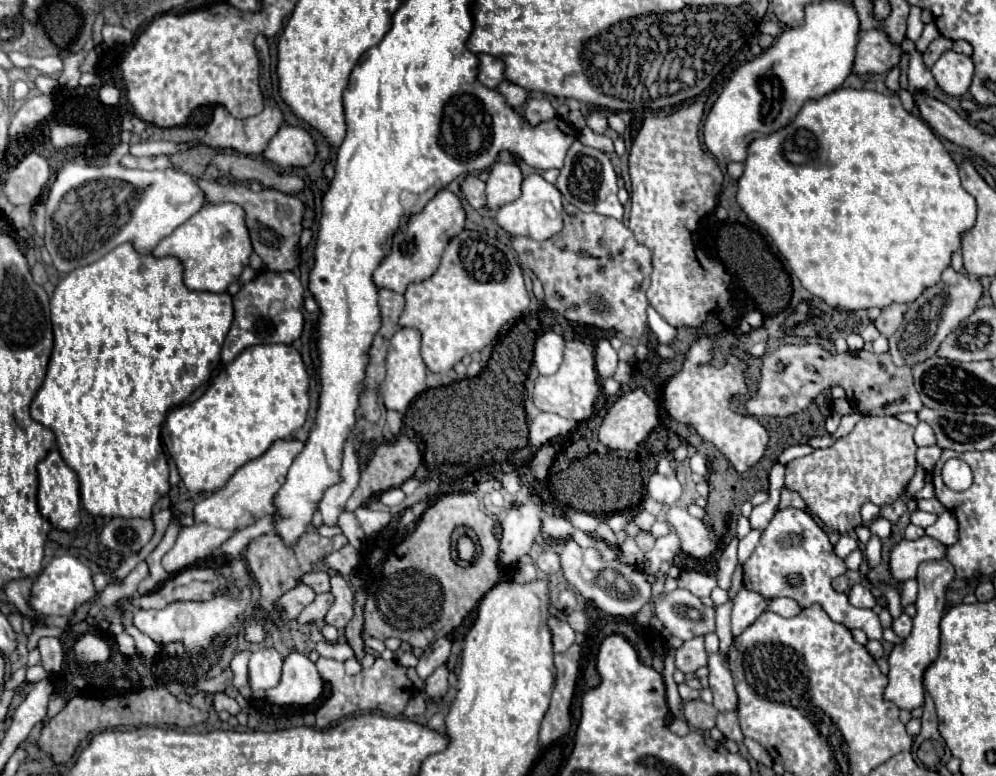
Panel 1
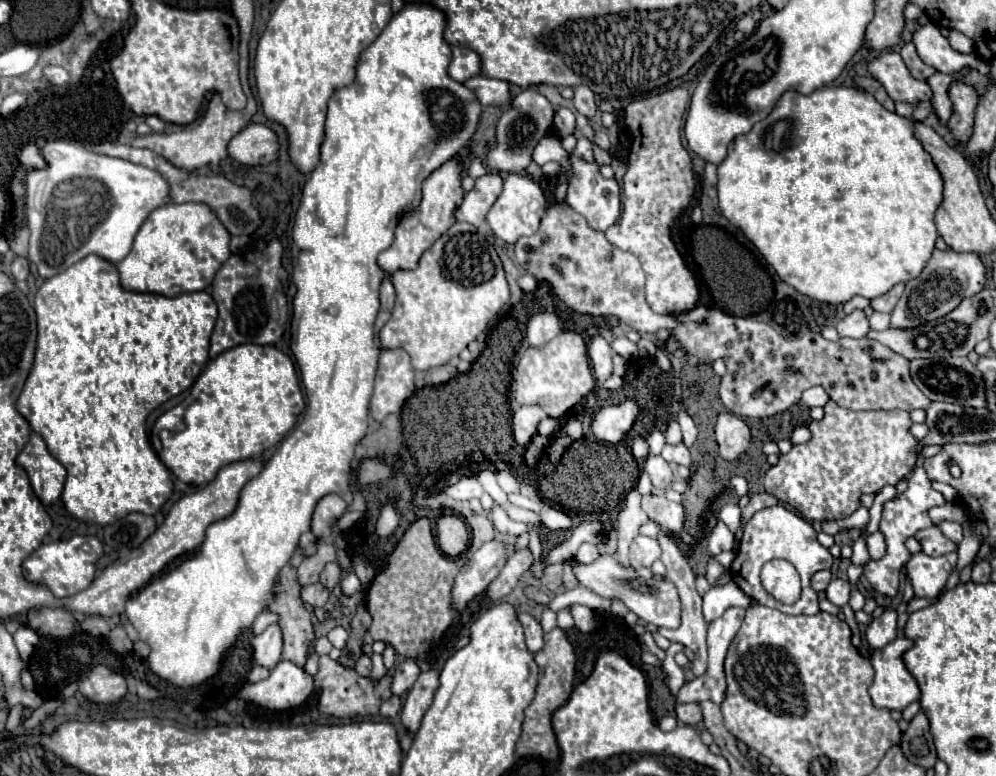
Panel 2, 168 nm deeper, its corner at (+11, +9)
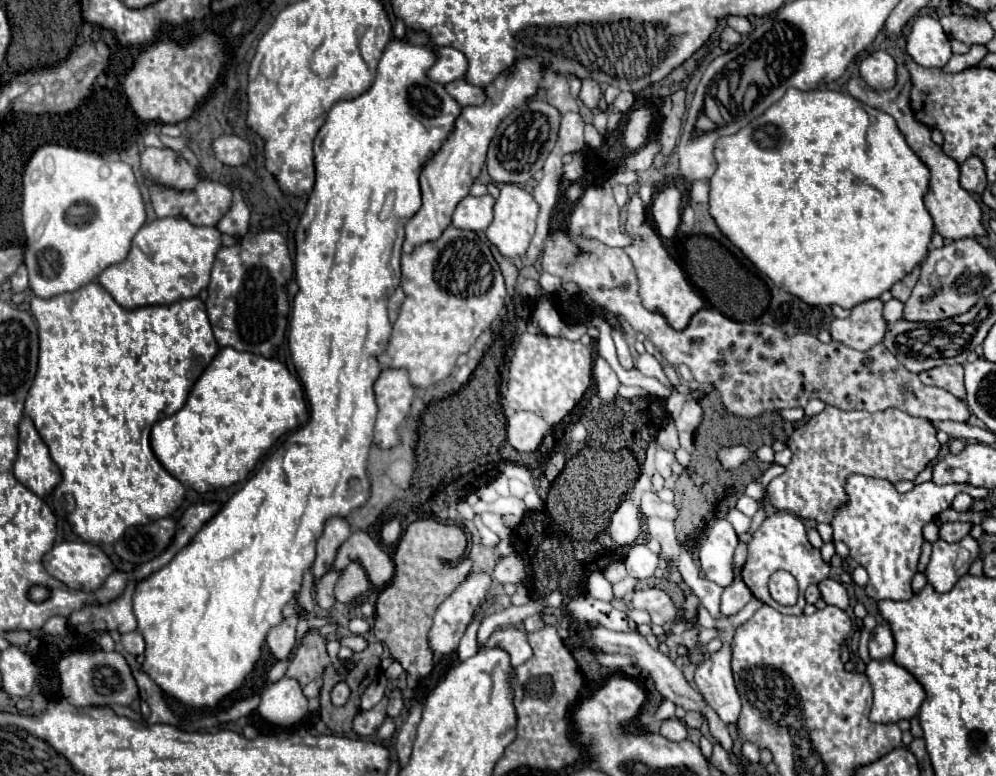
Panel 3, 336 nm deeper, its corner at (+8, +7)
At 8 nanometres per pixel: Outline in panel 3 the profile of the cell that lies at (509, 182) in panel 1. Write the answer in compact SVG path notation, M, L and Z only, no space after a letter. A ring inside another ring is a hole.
M491 195L465 197L463 201L459 201L451 225L467 231L485 231L493 221L493 203L495 199Z

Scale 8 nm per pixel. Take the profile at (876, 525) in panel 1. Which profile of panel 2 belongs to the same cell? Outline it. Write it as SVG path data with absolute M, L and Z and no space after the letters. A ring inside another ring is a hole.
M860 533L858 539L854 541L854 553L852 553L852 563L856 565L866 565L868 563L868 549L866 549L866 535Z

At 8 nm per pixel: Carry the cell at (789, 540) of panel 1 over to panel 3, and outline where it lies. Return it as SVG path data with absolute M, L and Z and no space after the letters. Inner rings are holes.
M775 513L773 517L765 519L763 525L753 533L753 539L749 543L749 557L747 557L747 563L741 571L743 575L743 581L747 583L747 587L753 591L755 597L759 597L763 603L767 603L769 607L785 613L785 615L799 615L805 607L805 601L803 601L803 593L809 585L813 583L819 583L821 579L829 577L829 571L831 571L831 565L825 563L821 559L821 553L819 549L811 547L811 543L807 541L807 533L805 533L805 527L803 527L803 521L791 513ZM775 571L787 571L791 573L797 583L799 583L799 599L793 607L785 607L785 605L779 605L771 595L769 595L769 577L775 573Z

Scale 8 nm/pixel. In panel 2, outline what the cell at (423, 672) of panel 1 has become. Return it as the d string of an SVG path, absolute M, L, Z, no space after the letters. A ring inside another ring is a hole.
M408 657L394 673L392 673L392 693L402 697L412 685L414 681L418 679L420 675L420 667L418 667L418 661L414 657Z

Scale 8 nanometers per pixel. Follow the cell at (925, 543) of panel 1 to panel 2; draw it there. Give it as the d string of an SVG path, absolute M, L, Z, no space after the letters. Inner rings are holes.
M938 527L922 529L914 537L922 545L922 551L926 555L946 555L950 551L956 551L956 545L952 541L948 541Z

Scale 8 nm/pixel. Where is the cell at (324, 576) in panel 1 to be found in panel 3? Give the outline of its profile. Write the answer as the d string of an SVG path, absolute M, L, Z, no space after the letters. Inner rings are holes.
M351 563L347 565L347 569L343 569L337 585L335 585L335 597L341 603L349 603L355 597L363 595L369 589L369 577L365 573L365 569L359 563Z

